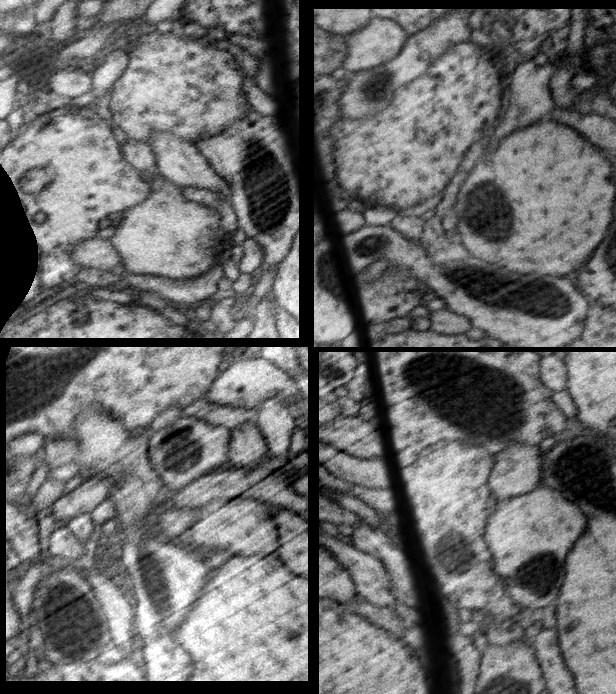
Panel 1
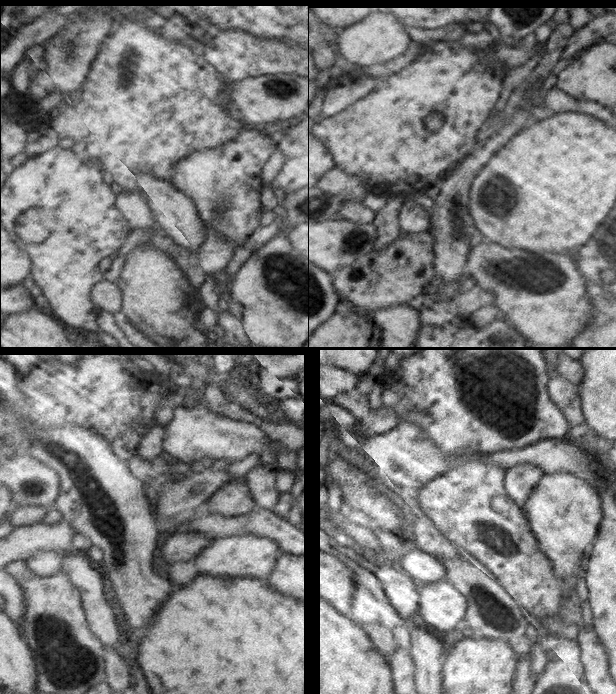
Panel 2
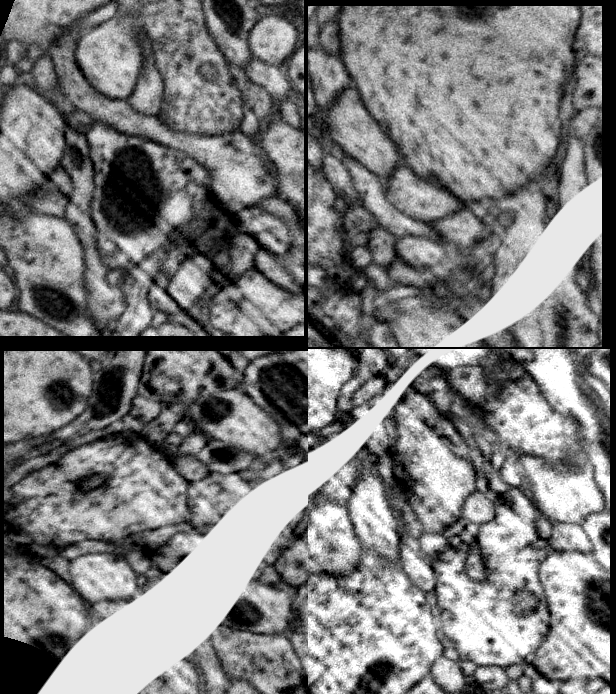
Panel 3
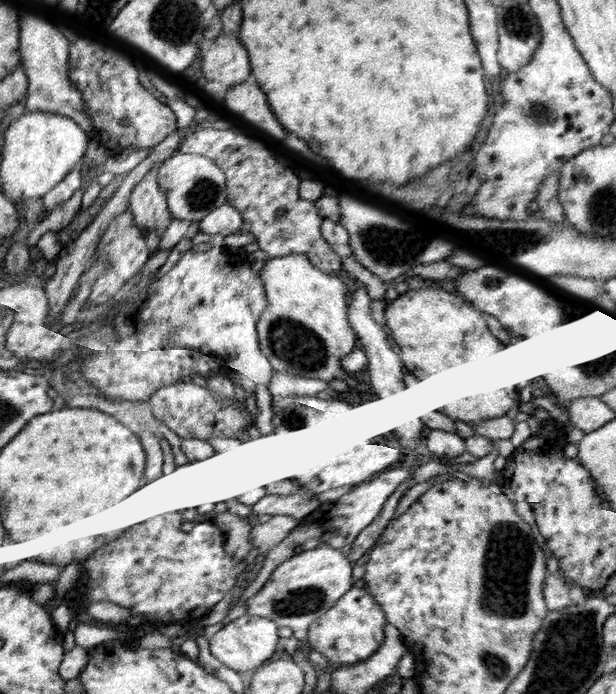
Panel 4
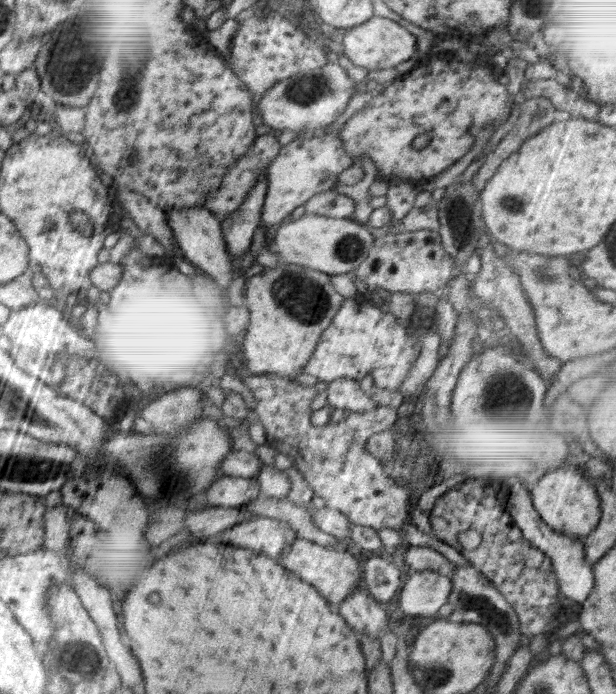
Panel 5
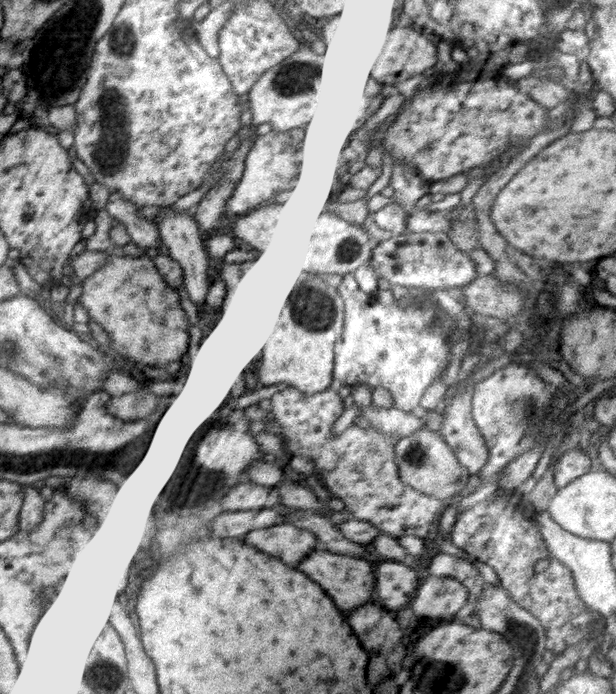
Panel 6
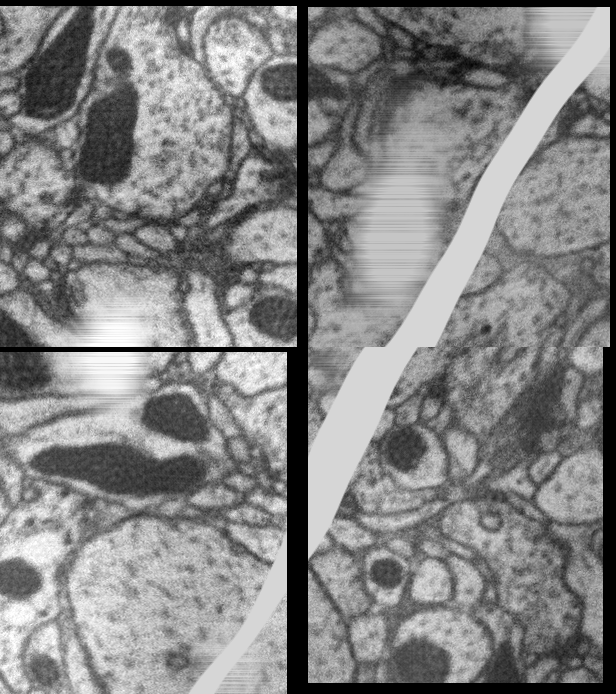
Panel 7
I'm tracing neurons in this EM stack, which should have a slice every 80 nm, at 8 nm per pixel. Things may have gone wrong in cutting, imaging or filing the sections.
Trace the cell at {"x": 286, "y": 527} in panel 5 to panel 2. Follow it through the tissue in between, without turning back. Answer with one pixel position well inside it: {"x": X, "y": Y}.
{"x": 236, "y": 556}

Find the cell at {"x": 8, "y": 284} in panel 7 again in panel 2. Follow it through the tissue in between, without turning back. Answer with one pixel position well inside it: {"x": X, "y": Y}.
{"x": 18, "y": 300}

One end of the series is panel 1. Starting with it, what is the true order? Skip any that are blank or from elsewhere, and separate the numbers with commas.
1, 2, 3, 5, 6, 4, 7

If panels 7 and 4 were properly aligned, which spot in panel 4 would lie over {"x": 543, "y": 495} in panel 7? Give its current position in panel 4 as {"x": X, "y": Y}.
{"x": 71, "y": 149}

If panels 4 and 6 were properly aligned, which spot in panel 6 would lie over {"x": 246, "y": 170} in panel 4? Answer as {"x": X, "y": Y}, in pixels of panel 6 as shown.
{"x": 374, "y": 483}

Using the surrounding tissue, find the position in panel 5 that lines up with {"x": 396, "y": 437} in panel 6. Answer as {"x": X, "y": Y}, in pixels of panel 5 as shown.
{"x": 372, "y": 426}

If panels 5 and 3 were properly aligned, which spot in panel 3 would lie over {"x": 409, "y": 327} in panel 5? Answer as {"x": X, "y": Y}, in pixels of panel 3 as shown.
{"x": 189, "y": 300}

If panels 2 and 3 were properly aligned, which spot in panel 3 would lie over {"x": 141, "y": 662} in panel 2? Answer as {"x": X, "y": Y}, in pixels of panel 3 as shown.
{"x": 555, "y": 131}

